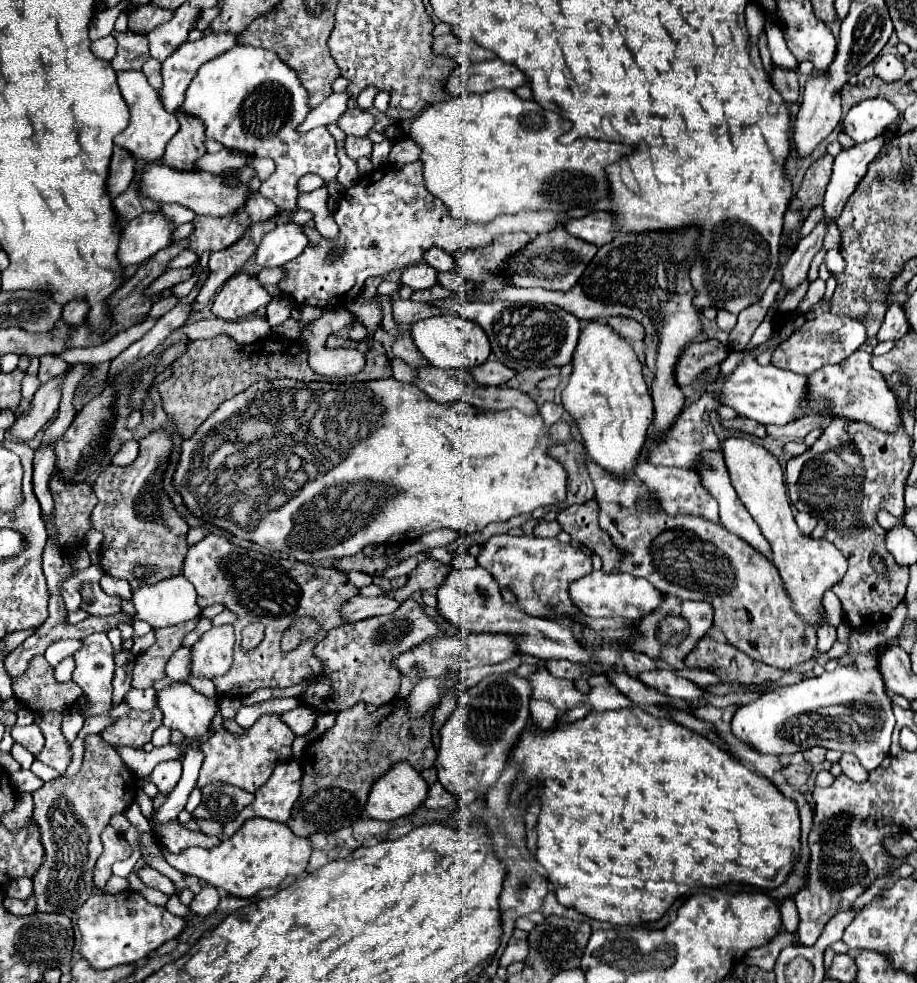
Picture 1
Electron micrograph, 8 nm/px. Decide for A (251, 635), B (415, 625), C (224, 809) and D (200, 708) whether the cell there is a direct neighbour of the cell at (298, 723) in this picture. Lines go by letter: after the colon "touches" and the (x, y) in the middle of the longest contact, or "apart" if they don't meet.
A: apart
B: touches (310, 707)
C: apart
D: apart

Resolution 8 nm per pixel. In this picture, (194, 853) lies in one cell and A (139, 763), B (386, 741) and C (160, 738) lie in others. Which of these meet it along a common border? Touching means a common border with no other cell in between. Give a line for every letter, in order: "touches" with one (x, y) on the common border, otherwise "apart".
A: apart
B: touches (294, 832)
C: apart

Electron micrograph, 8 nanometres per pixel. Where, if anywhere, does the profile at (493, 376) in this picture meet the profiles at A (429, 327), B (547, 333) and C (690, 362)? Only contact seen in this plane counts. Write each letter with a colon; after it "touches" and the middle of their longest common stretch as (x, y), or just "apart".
A: touches (477, 365)
B: touches (505, 364)
C: apart

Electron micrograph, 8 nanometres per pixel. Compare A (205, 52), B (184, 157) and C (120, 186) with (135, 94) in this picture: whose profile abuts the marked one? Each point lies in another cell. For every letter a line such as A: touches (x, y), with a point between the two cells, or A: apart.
A: touches (162, 106)
B: touches (171, 137)
C: touches (126, 151)

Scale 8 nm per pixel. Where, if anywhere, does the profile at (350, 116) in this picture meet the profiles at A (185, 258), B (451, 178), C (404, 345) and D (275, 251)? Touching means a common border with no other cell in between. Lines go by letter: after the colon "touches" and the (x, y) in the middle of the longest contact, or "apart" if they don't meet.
A: apart
B: apart
C: apart
D: apart

